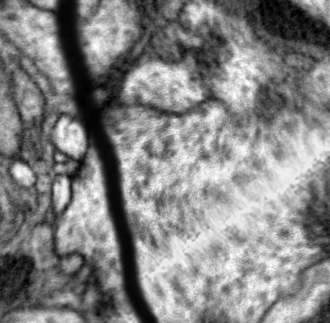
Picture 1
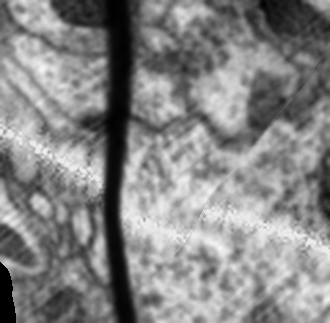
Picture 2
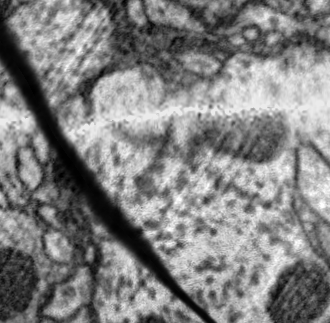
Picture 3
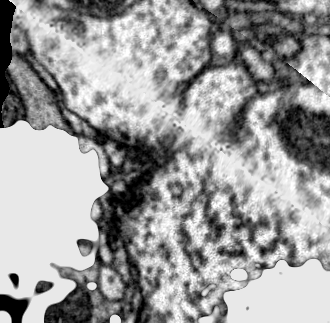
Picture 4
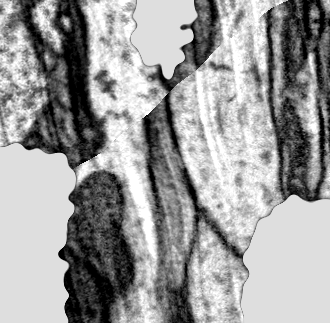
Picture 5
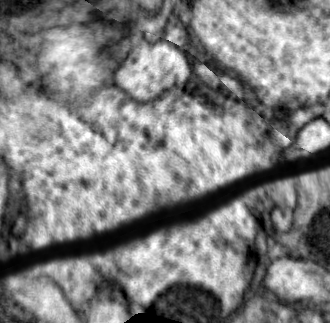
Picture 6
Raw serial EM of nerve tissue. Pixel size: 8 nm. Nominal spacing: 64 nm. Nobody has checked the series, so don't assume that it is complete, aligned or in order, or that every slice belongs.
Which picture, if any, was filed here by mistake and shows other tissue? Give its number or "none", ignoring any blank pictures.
5

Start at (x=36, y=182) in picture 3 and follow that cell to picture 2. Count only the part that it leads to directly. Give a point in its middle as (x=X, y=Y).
(x=80, y=222)

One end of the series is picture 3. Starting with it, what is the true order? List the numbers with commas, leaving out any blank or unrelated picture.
3, 4, 6, 1, 2

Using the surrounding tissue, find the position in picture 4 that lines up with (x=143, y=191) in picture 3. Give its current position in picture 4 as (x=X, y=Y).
(x=240, y=201)

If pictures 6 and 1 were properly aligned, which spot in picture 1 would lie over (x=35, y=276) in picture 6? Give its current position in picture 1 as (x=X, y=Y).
(x=288, y=299)

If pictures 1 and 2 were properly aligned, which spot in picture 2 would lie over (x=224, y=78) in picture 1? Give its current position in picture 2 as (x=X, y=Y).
(x=215, y=86)

